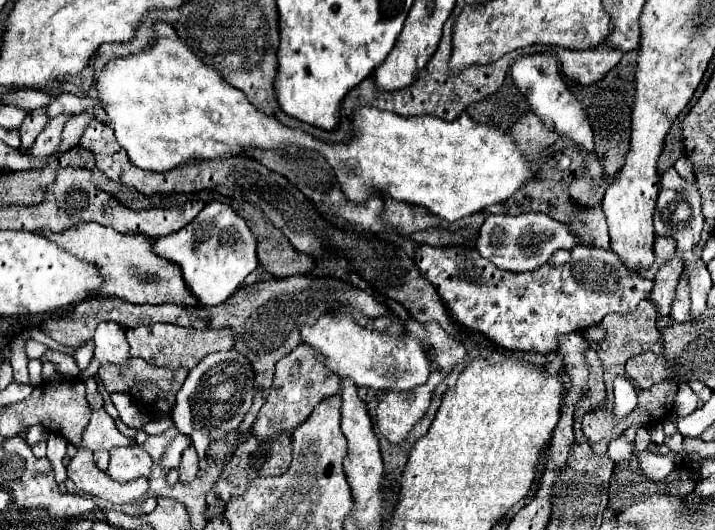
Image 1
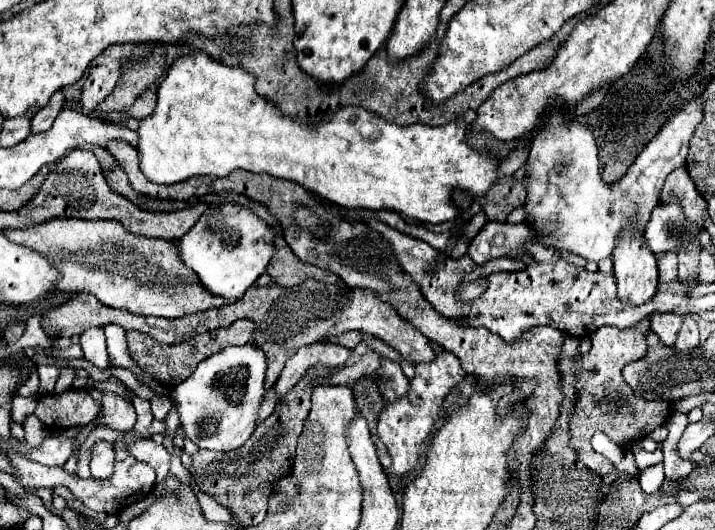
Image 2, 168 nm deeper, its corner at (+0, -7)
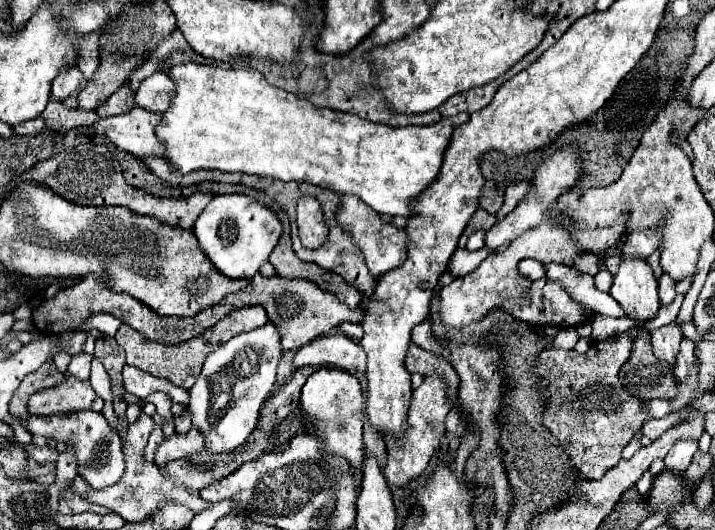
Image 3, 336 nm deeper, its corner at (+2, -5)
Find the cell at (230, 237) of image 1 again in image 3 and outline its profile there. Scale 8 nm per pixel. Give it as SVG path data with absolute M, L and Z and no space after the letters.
M222 194L214 196L204 208L192 232L198 240L198 248L220 274L232 280L250 280L254 274L258 274L260 266L268 262L268 256L282 234L282 224L272 210L254 202L250 196Z

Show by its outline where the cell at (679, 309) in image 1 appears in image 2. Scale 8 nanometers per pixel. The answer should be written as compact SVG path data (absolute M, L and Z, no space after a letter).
M684 316L684 324L680 328L678 340L676 340L676 350L694 350L698 346L698 324L694 322L692 316Z

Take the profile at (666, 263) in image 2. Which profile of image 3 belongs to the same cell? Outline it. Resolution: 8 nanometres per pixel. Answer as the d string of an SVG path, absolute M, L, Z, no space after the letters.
M662 274L658 282L660 282L660 302L662 304L670 304L676 298L676 292L674 292L674 284L676 282L668 274Z

